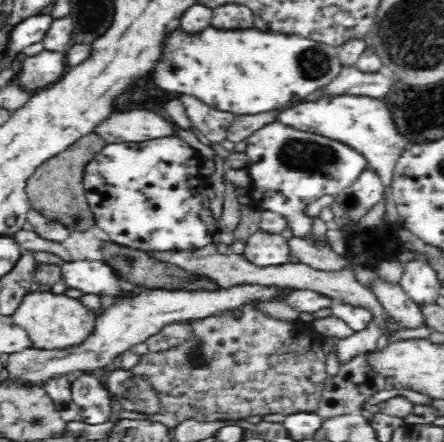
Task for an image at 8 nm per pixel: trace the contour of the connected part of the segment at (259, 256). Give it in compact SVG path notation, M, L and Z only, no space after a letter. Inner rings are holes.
M261 230L249 236L244 243L245 256L259 266L277 266L295 260L288 240L281 234L269 234Z

